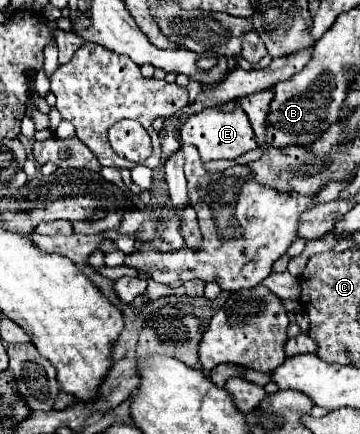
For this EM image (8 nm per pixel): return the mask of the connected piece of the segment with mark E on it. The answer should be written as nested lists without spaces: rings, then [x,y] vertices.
[[[235,104],[233,110],[223,110],[223,108],[205,108],[199,114],[193,114],[185,120],[181,126],[181,140],[185,144],[197,146],[201,160],[235,160],[241,154],[249,152],[251,148],[257,148],[257,140],[253,134],[253,128],[245,116],[245,112]]]

